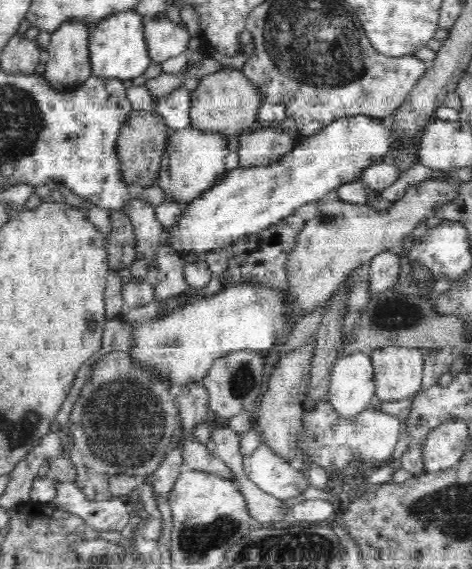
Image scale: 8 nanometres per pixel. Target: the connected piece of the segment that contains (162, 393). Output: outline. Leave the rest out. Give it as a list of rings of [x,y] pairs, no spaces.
[[[112,351],[104,354],[93,364],[90,378],[82,387],[77,401],[74,403],[68,430],[68,452],[77,468],[75,484],[88,498],[106,498],[110,496],[107,488],[107,475],[124,474],[143,478],[154,474],[166,456],[165,451],[173,445],[174,436],[179,430],[176,397],[166,383],[147,374],[142,367],[134,367],[134,363],[126,356],[126,351]]]

